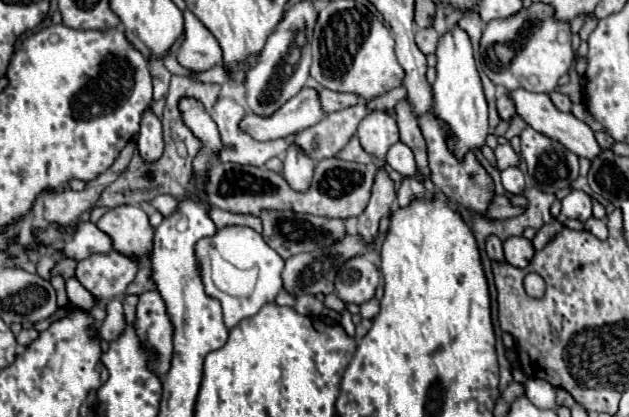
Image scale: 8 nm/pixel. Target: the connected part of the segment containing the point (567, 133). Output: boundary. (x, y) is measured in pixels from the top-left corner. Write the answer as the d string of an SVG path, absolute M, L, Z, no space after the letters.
M517 88L517 90L511 90L509 92L509 98L513 100L515 108L517 108L517 116L521 120L525 120L533 130L553 138L553 140L559 140L565 148L571 148L571 152L575 152L577 156L583 156L583 158L595 158L599 154L599 144L593 136L593 130L579 118L575 118L571 112L561 112L553 106L549 94L535 94L535 92L527 92L523 88Z

